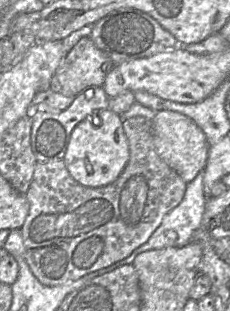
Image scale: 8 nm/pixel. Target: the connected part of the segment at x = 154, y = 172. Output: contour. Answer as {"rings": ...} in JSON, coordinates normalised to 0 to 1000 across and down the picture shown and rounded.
{"rings":[[[617,373],[535,383],[561,514],[526,559],[443,601],[374,601],[304,563],[274,511],[161,521],[113,617],[126,682],[91,730],[104,830],[148,887],[200,920],[317,907],[404,871],[557,826],[643,775],[709,698],[791,643],[809,592],[787,566],[683,495],[657,389]]]}

